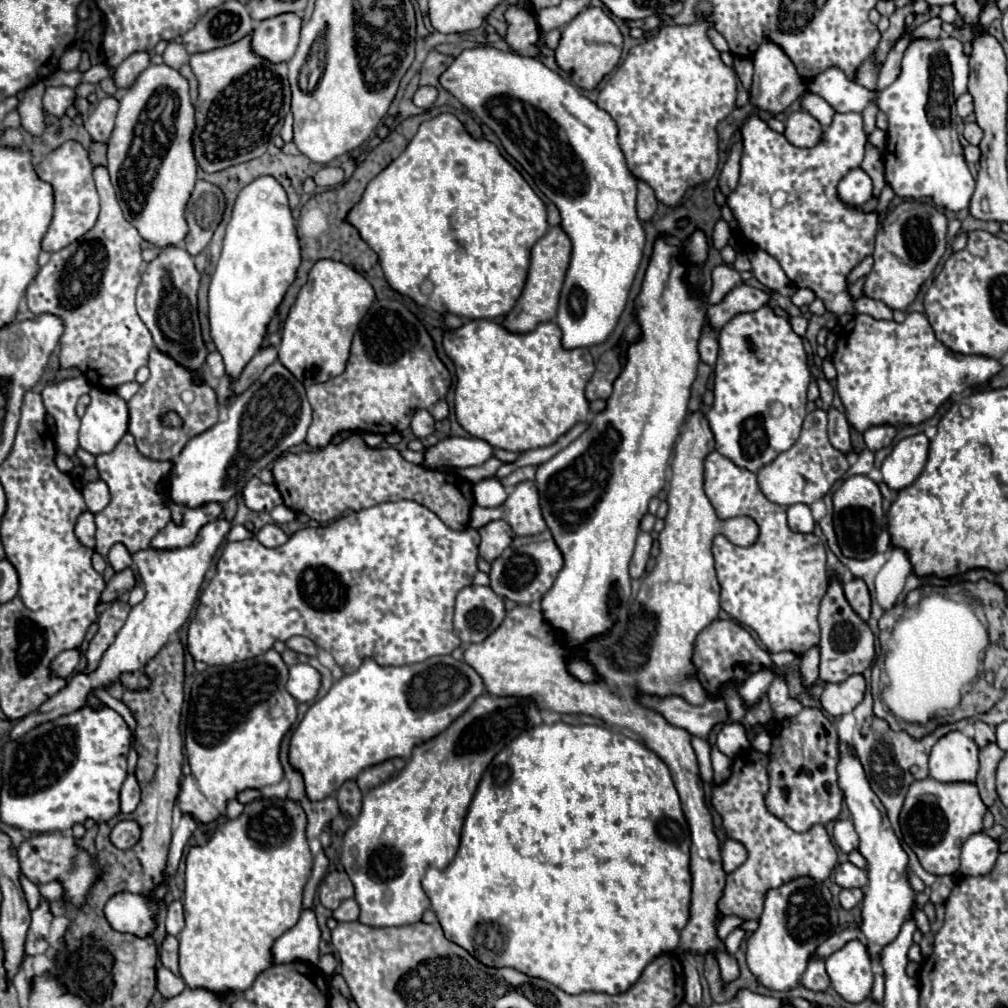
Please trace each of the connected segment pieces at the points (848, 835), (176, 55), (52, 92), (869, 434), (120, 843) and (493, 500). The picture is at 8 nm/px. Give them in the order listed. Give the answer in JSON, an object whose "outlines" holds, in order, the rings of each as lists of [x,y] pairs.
{"outlines":[[[[835,820],[833,838],[845,854],[849,854],[851,850],[857,850],[857,846],[859,846],[859,836],[857,836],[851,820]]],[[[171,42],[171,44],[167,46],[167,50],[163,52],[163,60],[165,60],[167,66],[179,70],[183,64],[189,62],[189,54],[187,54],[187,50],[185,50],[183,44],[179,44],[179,42]]],[[[49,86],[43,94],[43,108],[51,116],[63,116],[69,106],[73,106],[75,90],[67,86]]],[[[875,426],[875,428],[869,428],[863,436],[865,436],[865,444],[871,452],[877,452],[885,446],[891,444],[893,436],[895,436],[895,428],[893,426]]],[[[121,820],[111,830],[111,842],[118,849],[129,849],[139,840],[141,840],[141,828],[135,820]]],[[[491,478],[477,482],[473,486],[473,496],[475,496],[475,502],[485,508],[499,506],[499,504],[503,504],[503,500],[507,500],[505,488],[497,480],[491,480]]]]}

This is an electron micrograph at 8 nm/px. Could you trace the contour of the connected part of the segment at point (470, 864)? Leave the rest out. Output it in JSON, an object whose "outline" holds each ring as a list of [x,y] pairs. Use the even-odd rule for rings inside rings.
{"outline":[[[565,722],[541,724],[519,734],[503,748],[483,774],[469,814],[463,824],[461,846],[445,870],[429,868],[423,878],[423,890],[445,932],[445,938],[465,948],[473,958],[489,968],[515,968],[527,976],[543,978],[567,994],[583,992],[625,992],[641,976],[643,968],[657,956],[673,952],[679,946],[681,930],[689,916],[691,874],[689,874],[691,834],[681,810],[667,764],[645,744],[603,726],[571,726]]]}

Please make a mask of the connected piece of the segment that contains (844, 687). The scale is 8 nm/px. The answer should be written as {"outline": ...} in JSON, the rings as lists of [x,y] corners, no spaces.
{"outline":[[[861,674],[849,676],[845,682],[839,684],[825,684],[825,690],[821,694],[821,706],[831,716],[843,716],[851,712],[865,694],[865,678]]]}

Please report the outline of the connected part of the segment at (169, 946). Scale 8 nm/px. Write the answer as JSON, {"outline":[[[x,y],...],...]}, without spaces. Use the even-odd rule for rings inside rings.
{"outline":[[[169,934],[165,936],[159,958],[161,958],[161,964],[165,968],[169,968],[171,972],[179,974],[179,964],[177,964],[177,960],[179,960],[179,942],[177,942],[175,936],[169,936]]]}

